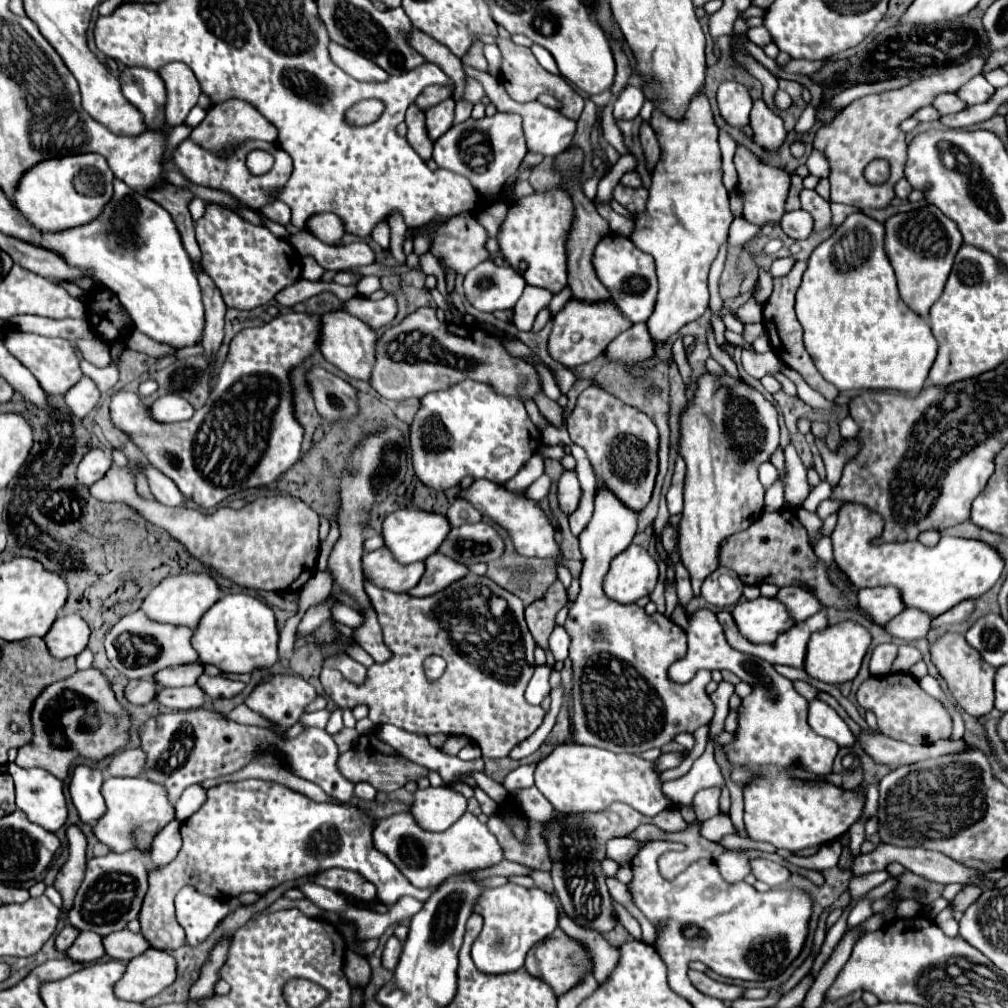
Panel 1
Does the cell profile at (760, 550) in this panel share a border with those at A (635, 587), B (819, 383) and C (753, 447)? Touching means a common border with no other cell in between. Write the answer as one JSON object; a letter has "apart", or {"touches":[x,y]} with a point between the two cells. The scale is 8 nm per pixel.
{"A":"apart","B":"apart","C":{"touches":[734,534]}}

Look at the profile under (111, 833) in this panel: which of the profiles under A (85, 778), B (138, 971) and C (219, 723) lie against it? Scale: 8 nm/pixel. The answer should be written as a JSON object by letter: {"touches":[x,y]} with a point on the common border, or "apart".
{"A":{"touches":[104,802]},"B":"apart","C":{"touches":[162,785]}}

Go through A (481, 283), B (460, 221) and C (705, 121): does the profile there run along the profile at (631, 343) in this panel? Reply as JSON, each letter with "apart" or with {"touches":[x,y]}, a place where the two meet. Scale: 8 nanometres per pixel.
{"A":"apart","B":"apart","C":{"touches":[649,333]}}

